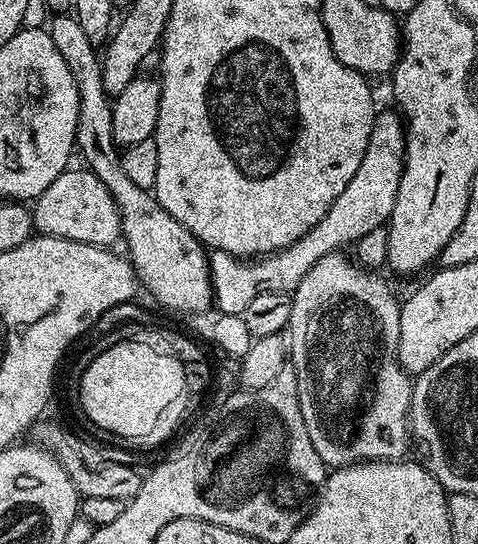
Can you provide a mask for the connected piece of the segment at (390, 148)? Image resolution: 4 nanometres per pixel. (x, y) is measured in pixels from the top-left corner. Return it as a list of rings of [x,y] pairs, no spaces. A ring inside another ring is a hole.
[[[395,110],[380,111],[372,122],[370,141],[366,145],[366,153],[362,153],[362,165],[358,165],[358,173],[350,177],[350,185],[330,205],[326,217],[310,229],[294,245],[285,251],[273,251],[271,255],[261,255],[249,261],[225,251],[212,251],[208,267],[212,270],[212,294],[215,306],[222,315],[243,315],[246,305],[259,297],[261,293],[282,291],[291,293],[296,290],[298,281],[314,269],[322,257],[330,253],[355,245],[370,229],[385,226],[392,216],[394,197],[398,197],[398,181],[404,168],[404,132],[405,124]]]

